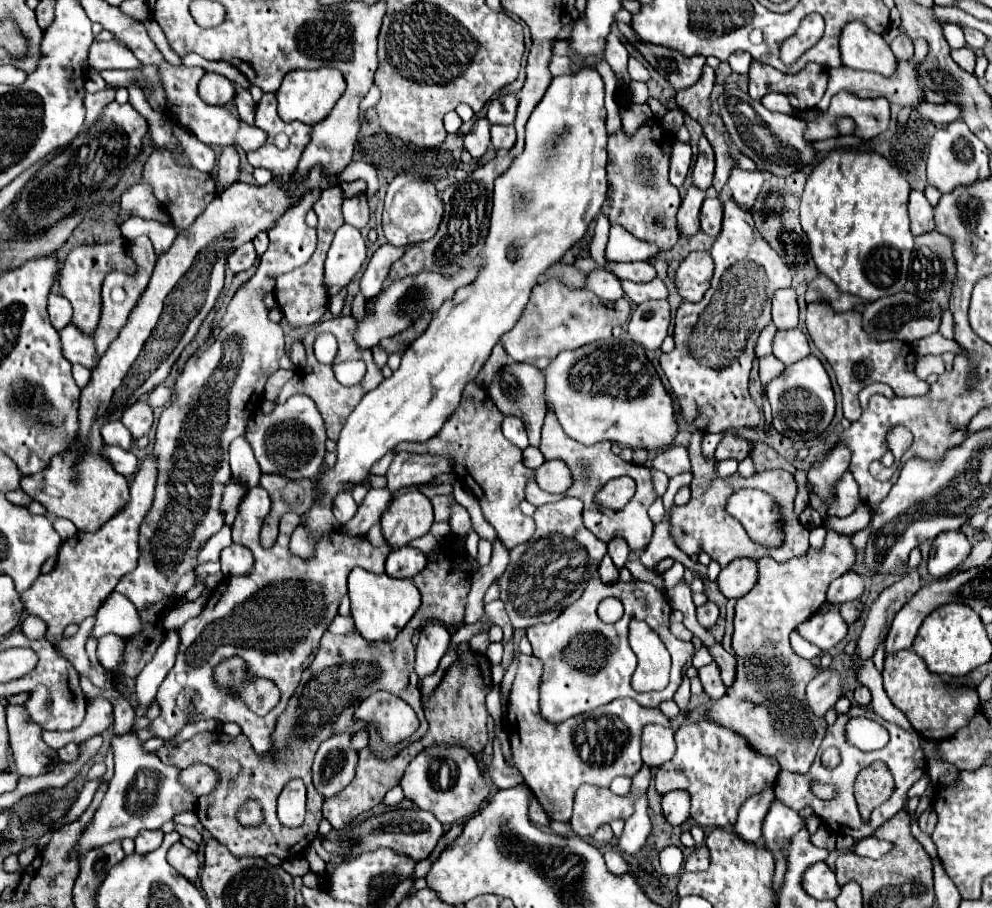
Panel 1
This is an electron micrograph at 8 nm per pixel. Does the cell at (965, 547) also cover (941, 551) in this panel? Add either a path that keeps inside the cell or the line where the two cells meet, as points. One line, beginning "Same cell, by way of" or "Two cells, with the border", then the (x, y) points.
Same cell, by way of (953, 544)

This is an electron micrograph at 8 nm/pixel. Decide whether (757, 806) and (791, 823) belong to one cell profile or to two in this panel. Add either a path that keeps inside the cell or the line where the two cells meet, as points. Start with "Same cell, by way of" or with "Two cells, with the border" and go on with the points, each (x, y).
Two cells, with the border (763, 844), (763, 820), (764, 817), (767, 815), (768, 809), (771, 807), (772, 799), (775, 799), (776, 797)

